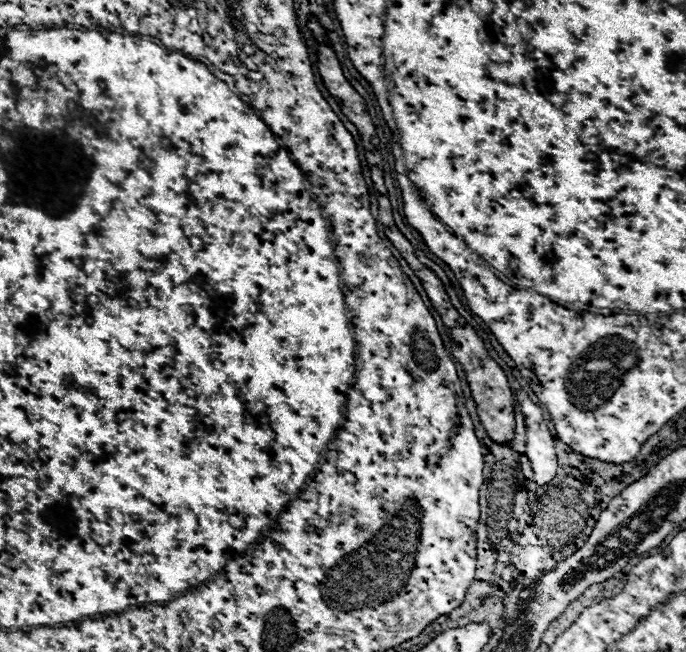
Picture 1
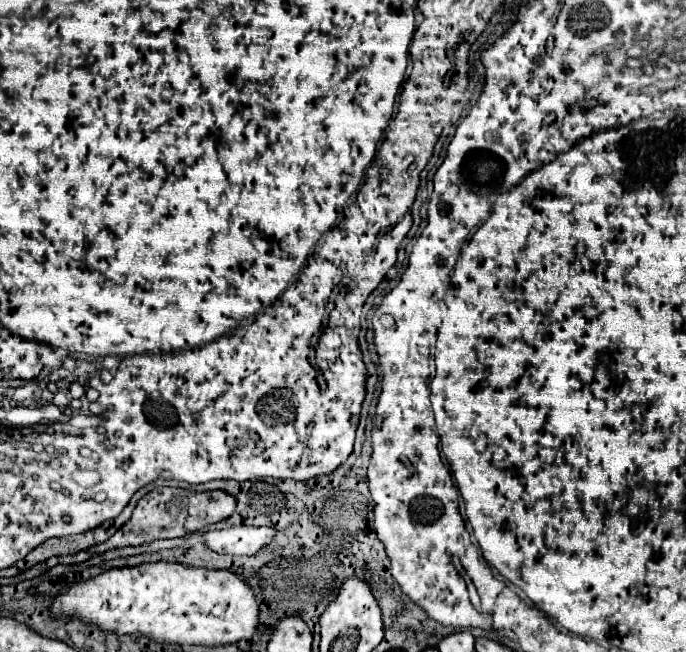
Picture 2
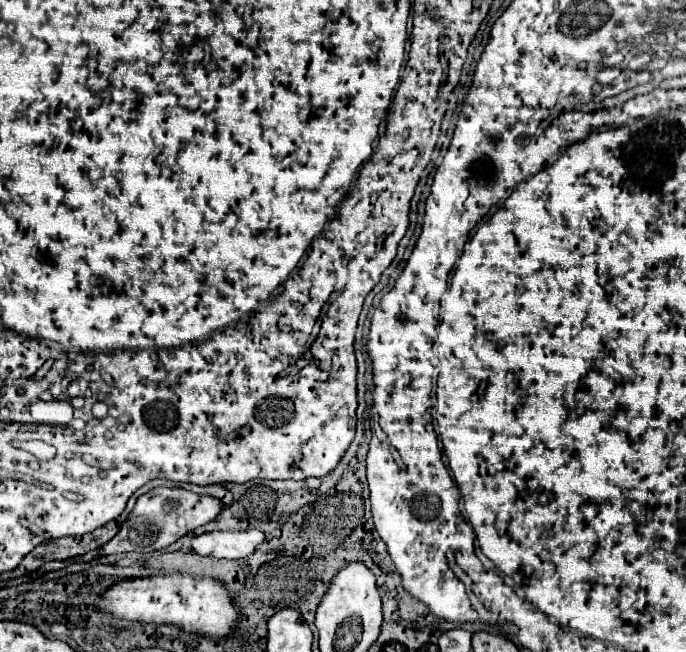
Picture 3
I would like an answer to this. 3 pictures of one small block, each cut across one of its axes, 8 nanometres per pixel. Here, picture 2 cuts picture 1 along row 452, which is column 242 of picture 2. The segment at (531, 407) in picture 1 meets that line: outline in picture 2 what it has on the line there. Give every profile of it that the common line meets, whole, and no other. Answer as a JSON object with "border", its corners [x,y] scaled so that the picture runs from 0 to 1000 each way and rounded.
{"border":[[[344,807],[329,813],[303,813],[294,819],[294,831],[318,847],[335,853],[370,853],[379,840],[394,834],[399,825],[399,810],[370,810],[370,807]]]}

